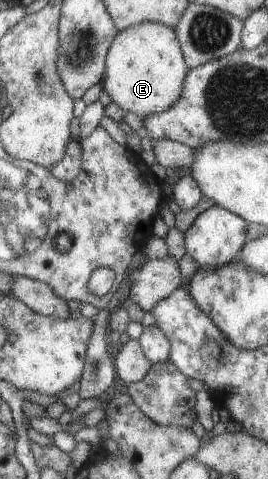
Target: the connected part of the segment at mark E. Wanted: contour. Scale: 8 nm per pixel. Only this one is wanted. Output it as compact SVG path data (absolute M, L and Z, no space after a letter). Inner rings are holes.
M139 22L121 30L109 46L105 67L102 90L116 106L123 111L129 110L140 119L173 106L180 98L188 75L173 27L157 22Z

